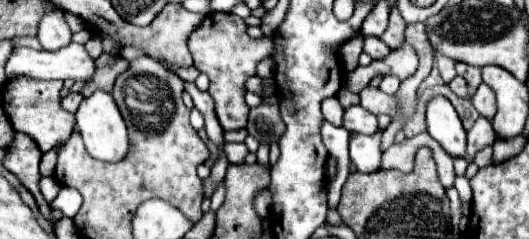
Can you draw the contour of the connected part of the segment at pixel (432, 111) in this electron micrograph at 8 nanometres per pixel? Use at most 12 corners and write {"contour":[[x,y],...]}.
{"contour":[[447,98],[427,104],[427,132],[465,158],[465,128]]}

